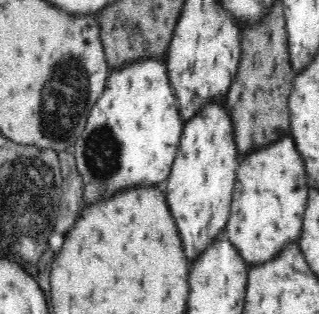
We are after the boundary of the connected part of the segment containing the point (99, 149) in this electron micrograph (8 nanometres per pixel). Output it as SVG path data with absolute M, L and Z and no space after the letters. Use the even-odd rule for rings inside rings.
M139 58L121 69L110 70L103 94L97 98L97 104L93 104L93 110L87 118L87 128L75 146L75 164L83 180L83 206L91 206L119 190L133 188L133 184L162 186L169 178L183 126L165 59Z

